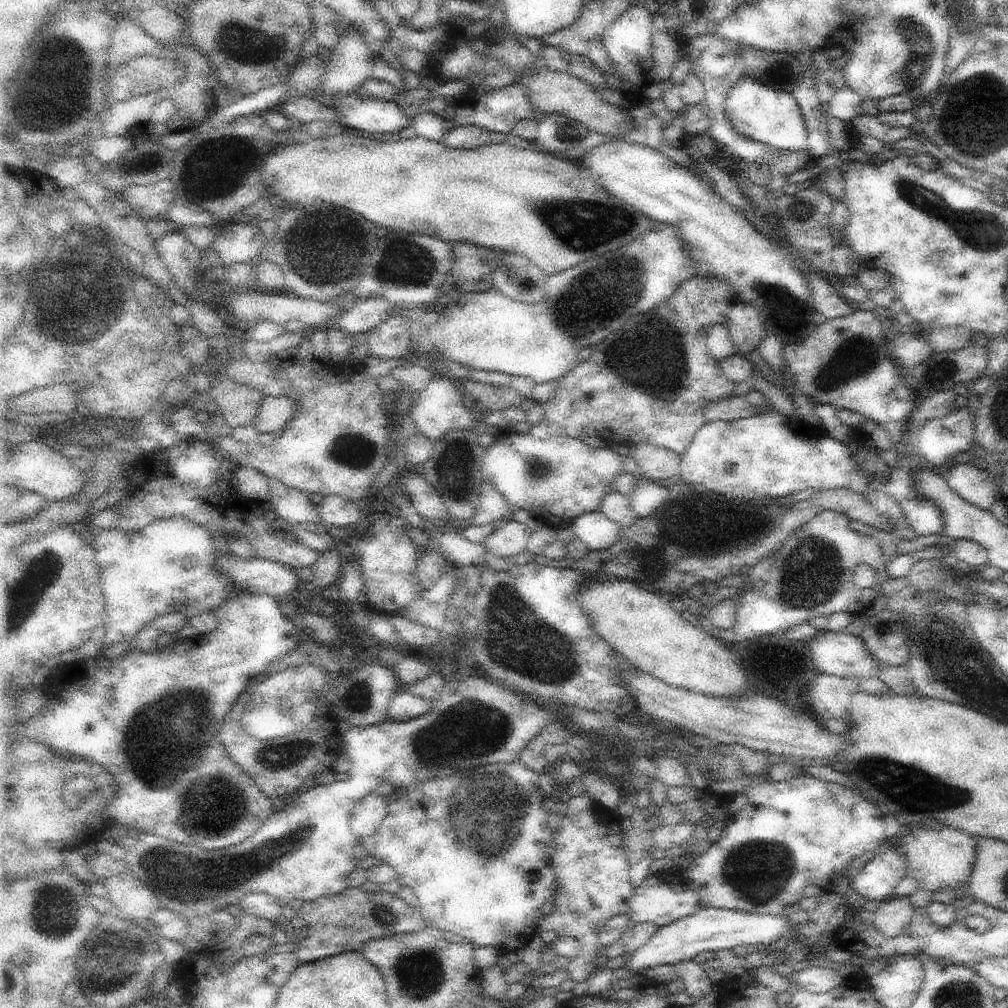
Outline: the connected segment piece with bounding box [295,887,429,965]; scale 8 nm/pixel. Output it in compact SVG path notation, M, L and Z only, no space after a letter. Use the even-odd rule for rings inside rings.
M347 887L344 892L306 901L295 914L304 919L309 927L307 939L298 941L295 951L300 965L314 962L324 957L339 955L348 951L361 950L372 939L385 939L402 933L421 931L427 926L421 912L408 905L394 893L378 889L360 890L359 887Z

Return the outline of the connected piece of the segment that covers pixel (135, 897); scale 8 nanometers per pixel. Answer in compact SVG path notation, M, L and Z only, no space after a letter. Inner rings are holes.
M130 872L116 874L106 880L105 890L112 904L116 904L122 912L134 918L150 920L160 908L160 900L139 878Z

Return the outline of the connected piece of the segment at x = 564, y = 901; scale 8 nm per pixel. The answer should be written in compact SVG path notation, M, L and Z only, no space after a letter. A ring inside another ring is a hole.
M578 795L567 802L566 815L562 826L554 829L554 854L552 866L556 874L556 896L554 912L540 917L537 930L544 930L544 921L556 939L573 937L580 942L582 952L571 960L567 970L569 979L583 988L597 972L600 928L620 915L629 915L630 904L636 895L636 888L630 878L630 862L623 850L623 817L619 811L612 812L596 802L590 795Z

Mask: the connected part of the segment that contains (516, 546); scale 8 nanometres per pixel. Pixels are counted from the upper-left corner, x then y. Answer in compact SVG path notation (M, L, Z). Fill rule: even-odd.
M512 518L498 524L498 528L486 539L486 551L500 558L512 558L527 550L531 531L524 523Z

